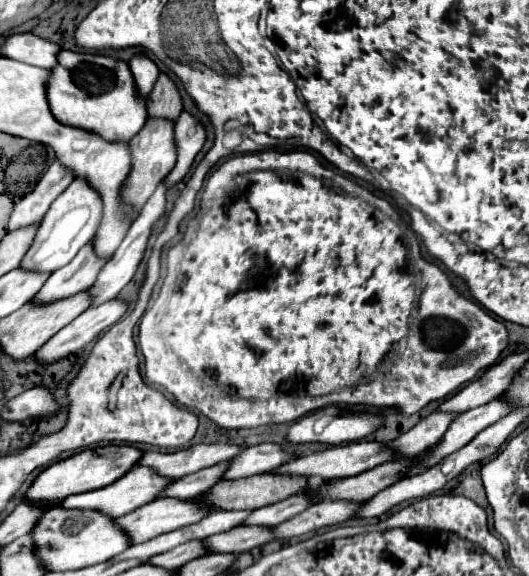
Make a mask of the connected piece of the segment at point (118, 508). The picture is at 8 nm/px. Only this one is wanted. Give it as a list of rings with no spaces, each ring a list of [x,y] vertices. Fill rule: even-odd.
[[[135,465],[131,471],[127,471],[127,475],[123,475],[121,479],[117,479],[115,483],[107,485],[107,487],[101,487],[99,491],[87,491],[87,493],[79,493],[79,495],[71,495],[67,497],[61,507],[63,509],[89,509],[89,511],[99,511],[103,515],[109,515],[109,517],[121,517],[137,507],[141,507],[143,503],[151,503],[157,493],[161,489],[165,489],[167,485],[171,483],[171,479],[165,479],[165,477],[159,477],[155,475],[155,471],[151,471],[149,467],[141,467],[141,465]]]

